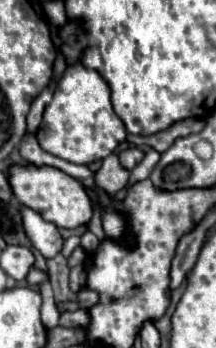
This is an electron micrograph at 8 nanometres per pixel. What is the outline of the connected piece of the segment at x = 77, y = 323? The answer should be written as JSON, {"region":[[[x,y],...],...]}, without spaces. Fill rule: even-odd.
{"region":[[[75,309],[75,311],[65,311],[65,313],[61,313],[59,325],[83,329],[83,327],[89,325],[89,319],[91,319],[91,317],[89,317],[89,311],[87,311],[87,309]]]}

